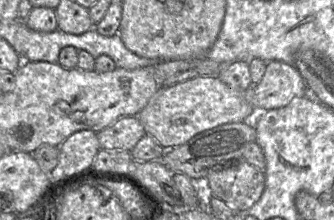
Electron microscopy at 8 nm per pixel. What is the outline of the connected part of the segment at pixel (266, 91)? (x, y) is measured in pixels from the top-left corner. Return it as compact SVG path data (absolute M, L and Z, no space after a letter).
M281 61L267 62L261 81L245 92L245 99L257 112L269 111L287 106L294 98L306 95L306 83L295 66Z

